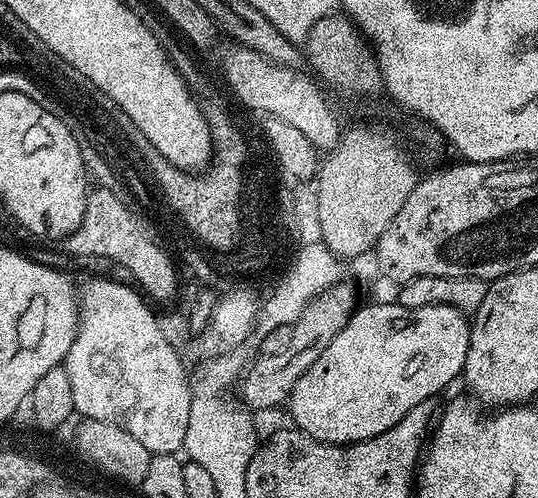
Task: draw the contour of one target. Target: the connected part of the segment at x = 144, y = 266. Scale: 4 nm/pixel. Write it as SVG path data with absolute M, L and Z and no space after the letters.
M98 187L95 190L95 193L93 190L87 196L80 227L76 227L76 231L72 231L64 239L67 251L74 257L103 257L106 261L115 261L120 268L127 269L134 276L133 284L155 306L170 305L177 297L179 300L180 276L161 244L155 238L153 241L150 238L153 236L147 230L134 225L135 221L131 220L130 214L115 201L112 189Z

